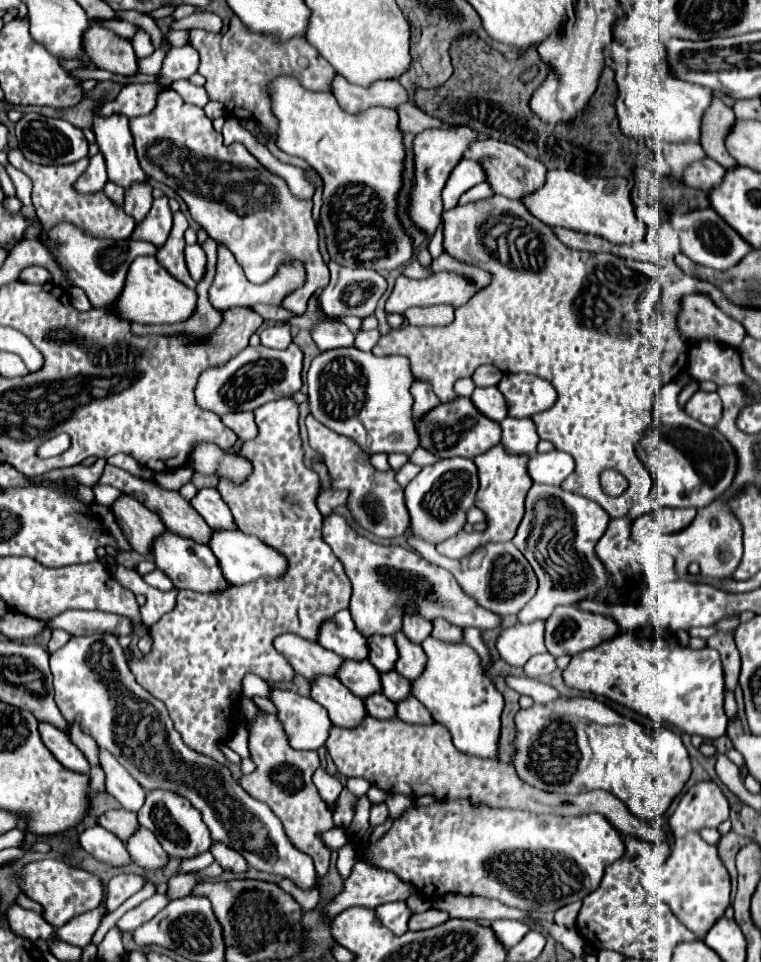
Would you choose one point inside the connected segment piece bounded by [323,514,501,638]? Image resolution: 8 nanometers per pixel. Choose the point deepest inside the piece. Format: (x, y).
(388, 582)

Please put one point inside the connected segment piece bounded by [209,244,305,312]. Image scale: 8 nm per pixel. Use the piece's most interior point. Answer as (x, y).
(230, 289)

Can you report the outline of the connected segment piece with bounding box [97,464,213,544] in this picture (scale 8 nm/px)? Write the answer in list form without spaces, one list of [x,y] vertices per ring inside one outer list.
[[[111,464],[105,466],[105,472],[101,474],[101,478],[99,478],[97,484],[109,484],[109,486],[121,488],[123,492],[131,494],[131,496],[137,498],[141,504],[145,504],[149,510],[153,510],[155,514],[159,514],[159,518],[163,520],[165,528],[171,530],[173,534],[179,534],[179,536],[189,538],[189,540],[199,542],[199,544],[209,544],[209,536],[211,536],[213,530],[205,524],[205,520],[201,520],[201,516],[197,516],[195,508],[193,508],[187,500],[181,500],[179,492],[171,492],[171,490],[165,490],[165,488],[157,488],[157,486],[153,486],[151,482],[139,480],[139,478],[131,476],[129,472],[121,470],[121,468],[117,468],[117,466],[111,466]]]

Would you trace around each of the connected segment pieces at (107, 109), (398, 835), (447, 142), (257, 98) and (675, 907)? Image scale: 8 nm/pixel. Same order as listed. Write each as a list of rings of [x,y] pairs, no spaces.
[[[127,84],[123,86],[123,90],[119,92],[119,96],[115,100],[111,100],[109,104],[105,104],[101,108],[103,116],[109,114],[123,114],[127,118],[137,118],[137,116],[145,116],[149,112],[153,112],[155,104],[157,104],[157,96],[165,90],[167,86],[159,86],[159,84]]]
[[[469,800],[433,802],[427,808],[411,808],[391,830],[369,848],[367,856],[371,864],[395,872],[401,880],[411,882],[427,898],[443,894],[473,894],[495,898],[505,906],[513,906],[527,912],[555,912],[557,908],[583,900],[593,888],[599,886],[605,866],[613,864],[625,854],[621,834],[601,814],[585,816],[553,816],[531,814],[519,810],[495,810],[473,808]]]
[[[449,126],[449,128],[431,128],[417,134],[413,142],[415,152],[415,188],[411,192],[411,218],[413,222],[425,230],[429,236],[441,222],[441,190],[451,174],[451,170],[461,162],[465,150],[471,142],[477,140],[477,132],[469,126]]]
[[[237,16],[231,18],[227,32],[205,32],[191,30],[191,46],[197,48],[201,56],[199,74],[205,76],[207,94],[211,100],[219,100],[229,116],[253,118],[261,122],[271,134],[277,132],[277,120],[271,112],[269,84],[279,76],[291,76],[301,82],[311,92],[331,92],[331,82],[337,72],[325,58],[305,40],[293,38],[287,44],[277,46],[271,38],[261,34],[251,34]]]
[[[699,782],[685,792],[677,810],[669,818],[671,832],[675,836],[673,852],[665,862],[665,890],[667,890],[667,904],[673,914],[697,934],[699,940],[709,932],[717,918],[723,916],[725,908],[729,906],[731,894],[731,880],[729,872],[717,856],[717,848],[707,844],[699,832],[703,828],[717,828],[721,822],[729,818],[729,802],[725,794],[715,782]]]

